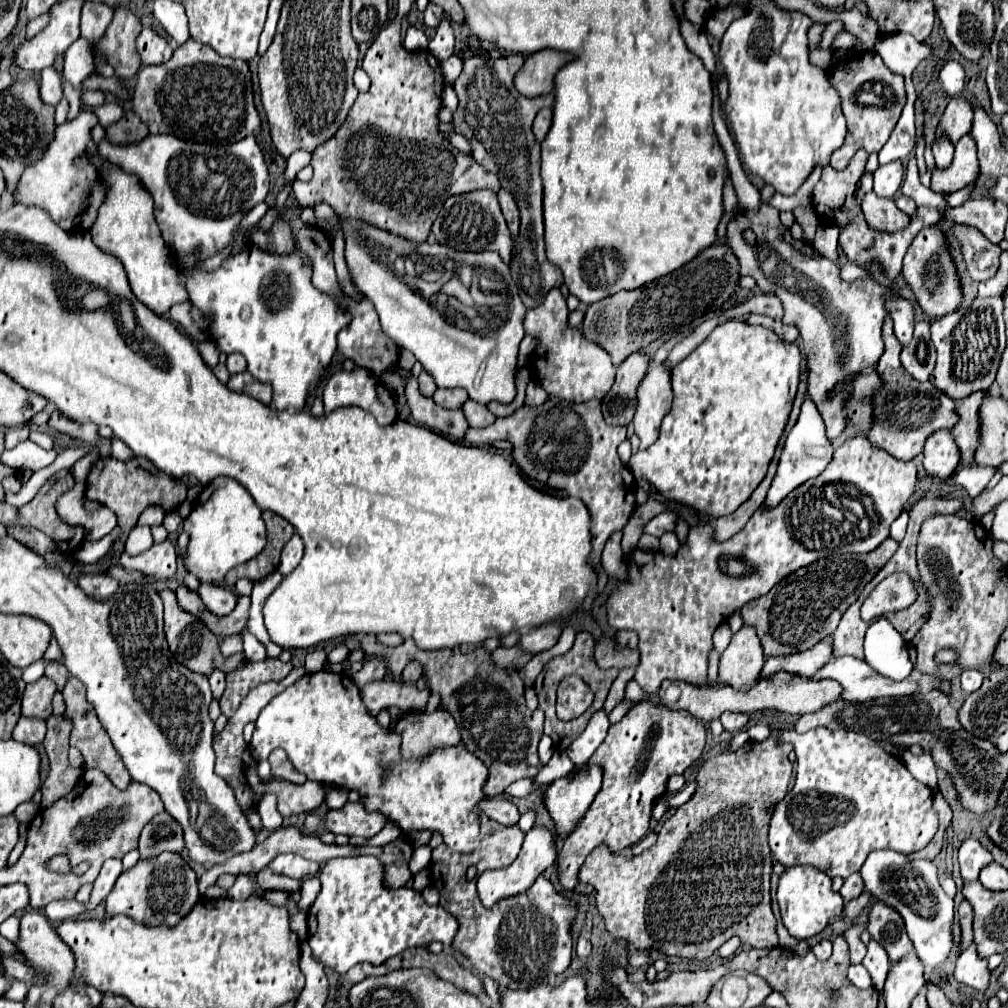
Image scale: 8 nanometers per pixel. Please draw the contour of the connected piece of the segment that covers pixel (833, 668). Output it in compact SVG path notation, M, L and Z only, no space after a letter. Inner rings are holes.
M842 656L836 660L832 658L828 666L822 666L810 678L836 680L842 686L840 700L850 700L850 702L866 702L866 700L876 700L882 696L906 696L918 690L916 682L912 680L892 682L854 656Z

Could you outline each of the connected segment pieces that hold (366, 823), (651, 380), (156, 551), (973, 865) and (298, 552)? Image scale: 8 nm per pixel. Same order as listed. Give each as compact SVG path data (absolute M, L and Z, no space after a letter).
M346 802L340 810L328 810L324 818L318 818L314 814L306 816L304 828L306 832L318 832L320 828L329 830L335 835L345 834L372 838L376 836L386 824L386 818L382 814L370 814L362 806L362 802Z
M666 366L650 368L638 390L638 410L632 420L640 446L652 446L660 432L660 422L672 406L670 372Z
M170 540L154 544L150 550L138 556L123 552L118 562L122 568L136 570L154 580L172 580L176 576L176 550Z
M974 838L962 842L958 858L960 858L960 874L964 880L978 880L980 870L992 862L992 854Z
M294 534L290 538L290 542L282 548L282 556L280 556L280 566L278 566L278 572L282 576L288 576L302 560L302 554L304 554L304 544L302 544L302 538L298 534Z

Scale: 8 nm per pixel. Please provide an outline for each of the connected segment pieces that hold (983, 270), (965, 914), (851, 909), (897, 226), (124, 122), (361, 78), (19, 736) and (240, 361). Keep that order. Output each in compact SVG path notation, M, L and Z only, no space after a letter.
M958 224L954 228L954 232L962 244L964 262L966 262L966 268L968 268L972 280L982 282L982 280L992 278L998 270L998 258L1002 254L1000 246L992 244L980 232L976 232L974 228L968 228L968 226Z
M966 900L958 906L958 918L962 930L962 938L960 938L960 952L962 952L972 944L972 906Z
M860 894L858 898L854 898L854 900L850 900L846 906L844 906L844 912L846 912L846 920L852 920L852 918L856 918L866 906L868 906L868 902L870 902L872 898L868 896L868 894Z
M874 192L864 194L862 212L864 212L864 220L868 222L868 226L876 230L884 230L884 232L902 230L904 226L908 226L908 220L910 220L902 210L896 208L894 200L880 198Z
M134 110L124 112L122 120L118 120L116 124L110 124L106 128L106 138L110 138L112 144L140 142L148 134L150 134L148 132L148 126L144 126L144 122L138 118L138 114Z
M358 66L353 75L353 81L358 89L361 92L367 92L369 90L371 81L366 72L362 69L362 67Z
M24 716L18 720L14 734L12 734L16 742L22 742L28 746L40 744L44 736L46 736L46 722L40 718L24 718Z
M230 354L228 356L228 362L226 362L230 374L238 374L238 372L244 372L246 370L246 358L242 354Z

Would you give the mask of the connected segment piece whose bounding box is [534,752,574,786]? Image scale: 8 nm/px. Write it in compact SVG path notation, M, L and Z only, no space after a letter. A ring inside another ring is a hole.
M554 752L550 762L540 770L538 776L534 776L534 784L552 784L556 778L564 778L574 770L574 764L564 752Z

